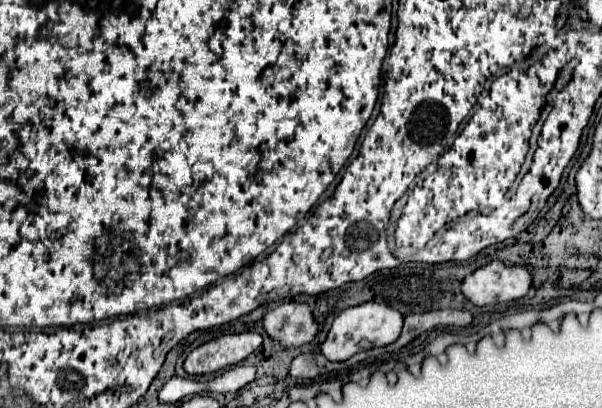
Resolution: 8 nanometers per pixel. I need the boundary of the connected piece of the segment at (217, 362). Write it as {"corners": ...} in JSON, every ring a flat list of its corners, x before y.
{"corners":[[254,330,240,334,222,334,194,348,184,362,184,370,190,376,210,374,244,360,260,346,262,346,262,336]]}

